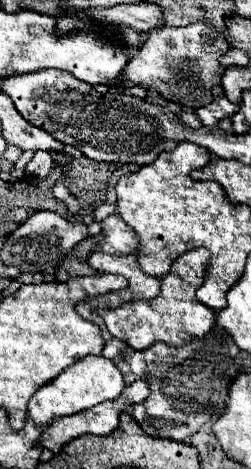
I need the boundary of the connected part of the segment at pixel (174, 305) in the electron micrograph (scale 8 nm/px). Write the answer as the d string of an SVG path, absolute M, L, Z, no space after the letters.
M194 248L178 256L166 276L160 278L160 294L152 300L132 300L116 310L96 310L108 326L108 332L118 340L126 342L134 350L150 348L154 342L162 340L172 346L182 346L194 338L202 338L214 326L214 312L198 302L196 288L204 280L204 270L208 264L208 250Z

